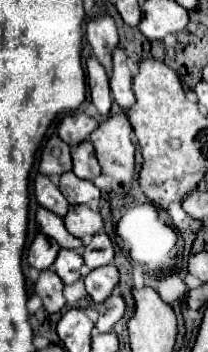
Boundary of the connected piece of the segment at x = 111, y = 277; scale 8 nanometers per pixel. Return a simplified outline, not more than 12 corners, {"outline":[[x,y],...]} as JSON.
{"outline":[[115,265],[93,269],[85,277],[87,295],[103,303],[119,283]]}

